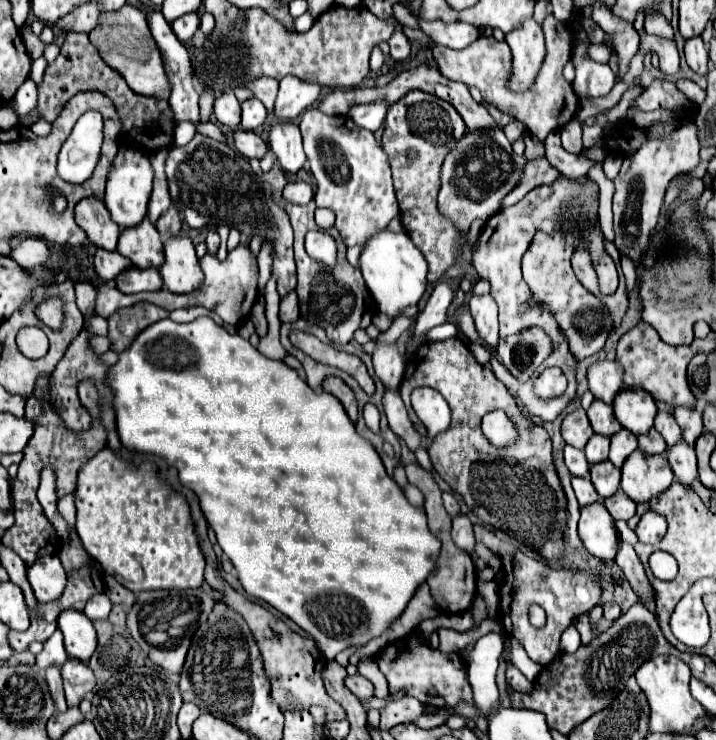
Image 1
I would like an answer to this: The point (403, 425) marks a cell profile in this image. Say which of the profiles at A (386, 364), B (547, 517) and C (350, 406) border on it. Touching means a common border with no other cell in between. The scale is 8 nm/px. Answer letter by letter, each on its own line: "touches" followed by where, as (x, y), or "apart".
A: touches (391, 388)
B: touches (408, 415)
C: apart

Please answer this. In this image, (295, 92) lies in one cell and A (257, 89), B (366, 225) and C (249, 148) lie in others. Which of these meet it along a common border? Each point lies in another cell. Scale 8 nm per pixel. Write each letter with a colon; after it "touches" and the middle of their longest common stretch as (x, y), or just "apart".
A: touches (276, 96)
B: touches (302, 113)
C: apart

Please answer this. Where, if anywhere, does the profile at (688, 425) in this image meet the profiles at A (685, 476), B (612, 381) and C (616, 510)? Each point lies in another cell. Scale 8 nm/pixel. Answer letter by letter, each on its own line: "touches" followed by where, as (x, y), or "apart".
A: touches (687, 442)
B: apart
C: apart

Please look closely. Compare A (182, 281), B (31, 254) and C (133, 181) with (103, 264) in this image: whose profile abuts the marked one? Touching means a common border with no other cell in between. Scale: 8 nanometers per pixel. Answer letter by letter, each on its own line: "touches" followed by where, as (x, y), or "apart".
A: apart
B: apart
C: apart

